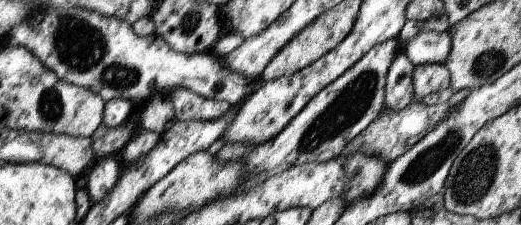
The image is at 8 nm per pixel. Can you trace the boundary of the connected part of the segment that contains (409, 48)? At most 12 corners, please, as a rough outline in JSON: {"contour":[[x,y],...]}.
{"contour":[[421,30],[401,51],[414,66],[446,63],[448,30]]}

